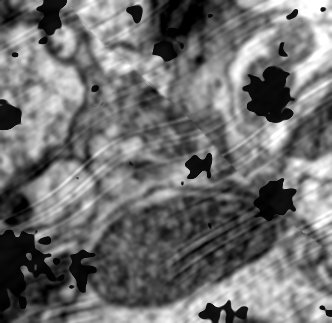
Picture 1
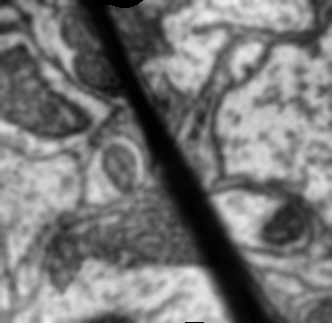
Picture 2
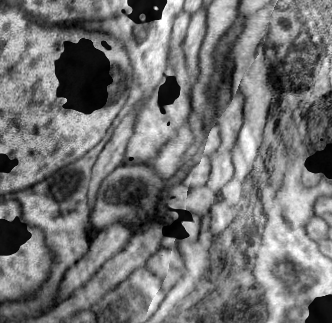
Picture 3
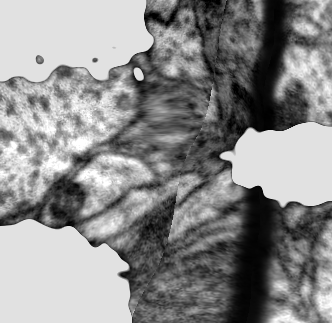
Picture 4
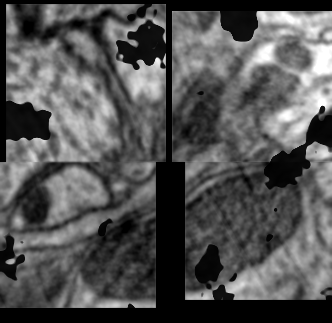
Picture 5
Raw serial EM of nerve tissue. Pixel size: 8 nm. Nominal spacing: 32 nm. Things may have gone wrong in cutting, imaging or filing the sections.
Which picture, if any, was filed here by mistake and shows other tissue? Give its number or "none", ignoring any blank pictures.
3

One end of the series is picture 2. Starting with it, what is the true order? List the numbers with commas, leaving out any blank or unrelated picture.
2, 1, 5, 4

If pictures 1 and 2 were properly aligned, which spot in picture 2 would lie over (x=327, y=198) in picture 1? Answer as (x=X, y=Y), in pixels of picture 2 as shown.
(x=37, y=176)

